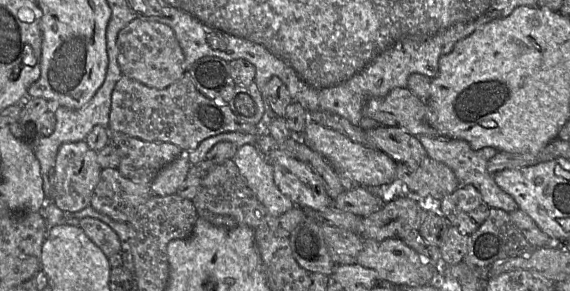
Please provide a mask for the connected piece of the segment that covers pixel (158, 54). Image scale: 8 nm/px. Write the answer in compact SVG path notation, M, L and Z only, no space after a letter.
M136 19L118 33L118 63L123 75L146 86L165 89L185 73L185 57L173 32L166 24Z

